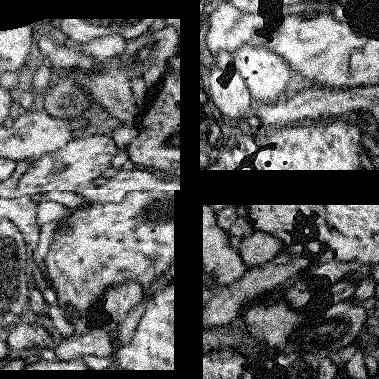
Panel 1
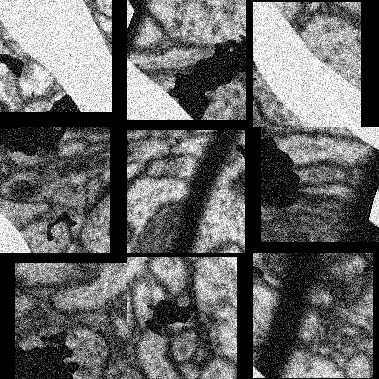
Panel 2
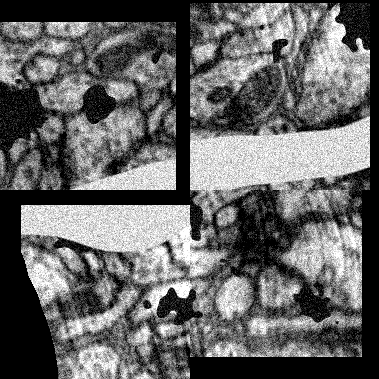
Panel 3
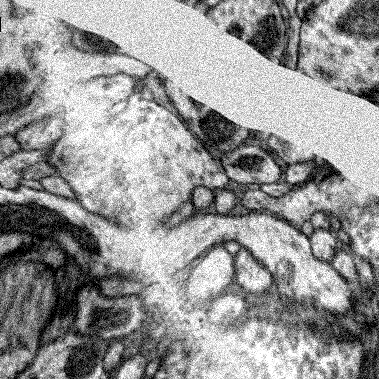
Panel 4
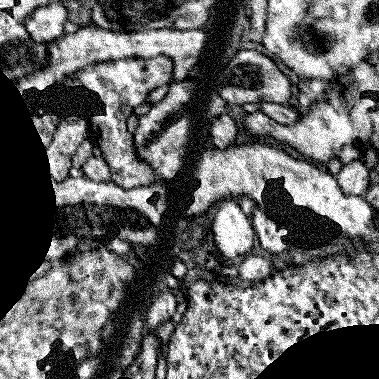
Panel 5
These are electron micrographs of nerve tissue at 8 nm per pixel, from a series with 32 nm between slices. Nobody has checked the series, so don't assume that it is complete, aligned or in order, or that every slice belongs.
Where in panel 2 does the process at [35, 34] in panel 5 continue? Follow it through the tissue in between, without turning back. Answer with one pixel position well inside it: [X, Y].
[34, 84]

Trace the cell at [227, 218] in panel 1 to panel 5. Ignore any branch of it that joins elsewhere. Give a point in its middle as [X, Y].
[86, 150]

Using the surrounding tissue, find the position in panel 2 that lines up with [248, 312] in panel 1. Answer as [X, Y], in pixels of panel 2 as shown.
[107, 306]

